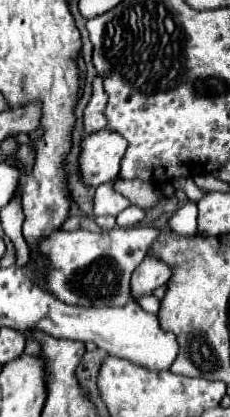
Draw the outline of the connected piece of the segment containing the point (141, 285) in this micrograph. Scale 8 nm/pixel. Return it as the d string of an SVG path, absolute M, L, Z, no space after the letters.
M145 257L141 261L141 265L133 271L133 277L131 277L131 297L133 301L139 301L139 297L143 295L149 295L153 293L153 289L165 285L171 277L171 269L157 261L157 259L149 259Z

